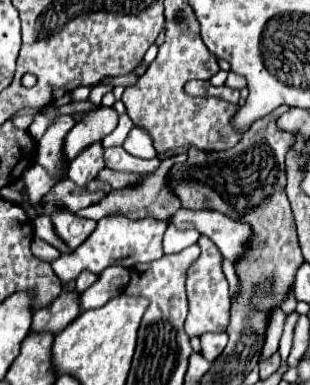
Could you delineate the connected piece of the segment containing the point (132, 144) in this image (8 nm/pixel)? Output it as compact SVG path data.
M136 126L132 128L128 140L124 142L124 150L126 150L128 154L136 156L136 158L146 158L146 160L156 156L156 150L154 150L154 146L152 146L152 140L150 140L148 132L142 130L142 128L136 128Z

